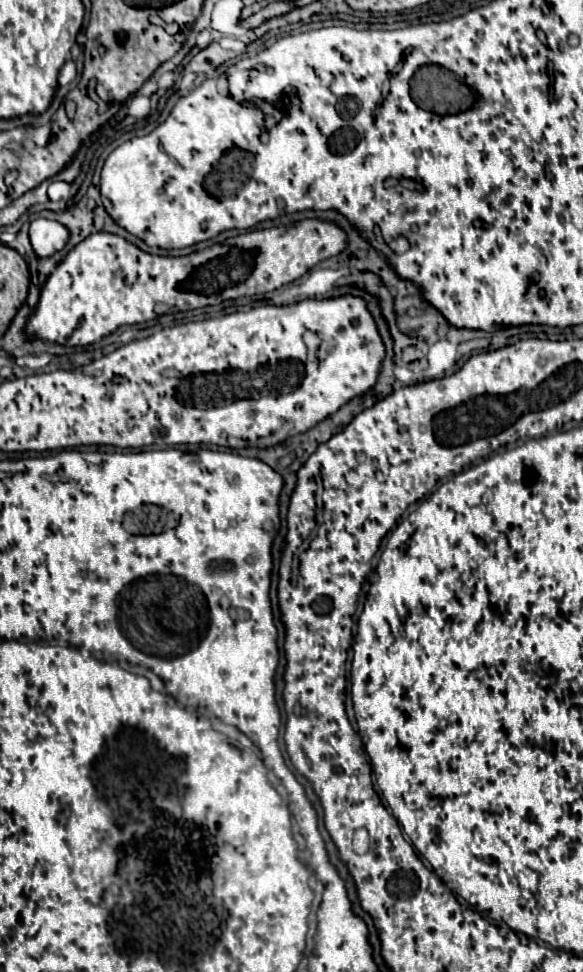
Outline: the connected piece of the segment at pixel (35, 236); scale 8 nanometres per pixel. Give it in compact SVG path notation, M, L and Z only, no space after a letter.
M37 218L31 222L29 236L33 240L35 254L39 258L47 258L65 246L65 242L69 238L69 230L55 220Z

